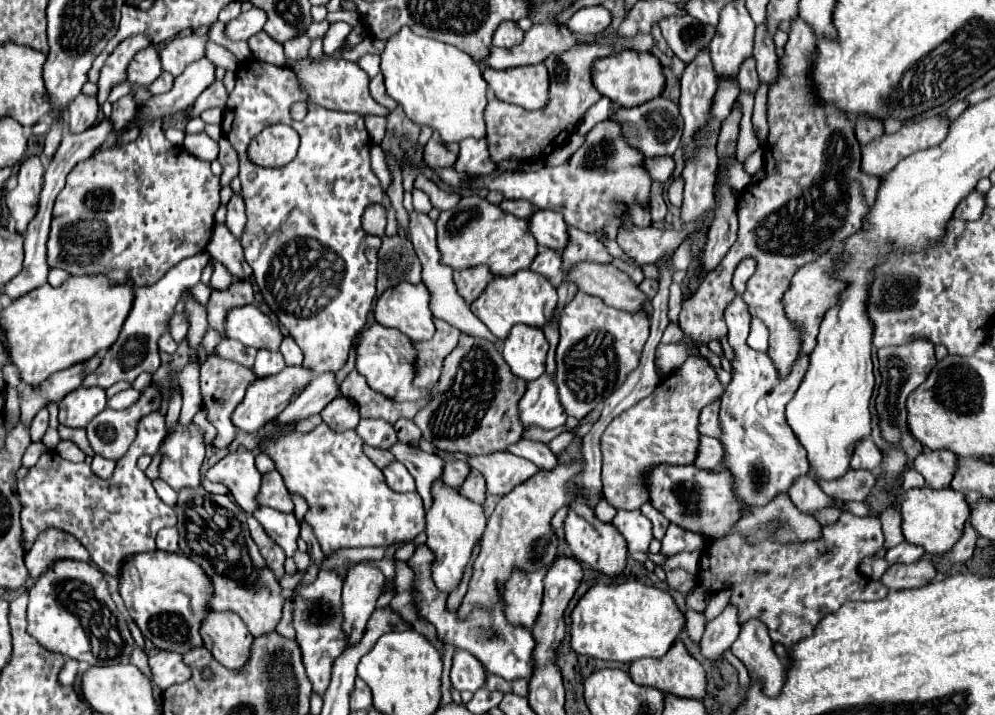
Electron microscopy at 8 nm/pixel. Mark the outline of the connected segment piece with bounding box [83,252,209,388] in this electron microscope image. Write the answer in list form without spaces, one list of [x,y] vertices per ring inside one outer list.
[[[201,252],[197,256],[185,258],[181,264],[173,266],[163,278],[161,282],[149,286],[149,288],[137,288],[135,290],[135,300],[133,300],[133,310],[129,312],[121,334],[117,338],[117,342],[105,352],[101,366],[91,372],[85,380],[83,386],[91,388],[91,386],[99,386],[99,388],[109,388],[111,384],[119,382],[119,380],[127,380],[133,382],[141,372],[149,372],[153,374],[159,366],[161,366],[161,356],[159,356],[159,338],[163,334],[169,332],[169,320],[175,312],[177,302],[181,300],[181,296],[193,288],[199,278],[203,268],[209,262],[209,252]]]

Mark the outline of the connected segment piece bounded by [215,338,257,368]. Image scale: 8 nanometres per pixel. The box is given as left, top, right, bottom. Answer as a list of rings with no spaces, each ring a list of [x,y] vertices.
[[[223,338],[217,346],[215,346],[215,352],[217,356],[221,358],[227,358],[227,360],[233,360],[241,366],[247,366],[247,368],[253,368],[253,362],[255,362],[255,354],[257,350],[253,348],[247,348],[243,344],[239,344],[237,340],[229,340],[229,338]]]

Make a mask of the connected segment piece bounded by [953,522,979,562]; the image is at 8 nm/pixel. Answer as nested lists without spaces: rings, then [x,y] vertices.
[[[967,522],[963,538],[961,538],[961,540],[955,544],[955,548],[953,548],[955,560],[961,560],[961,562],[963,562],[963,560],[971,558],[971,554],[973,554],[973,550],[975,550],[975,544],[977,544],[977,538],[979,538],[977,530],[971,526],[971,522]]]

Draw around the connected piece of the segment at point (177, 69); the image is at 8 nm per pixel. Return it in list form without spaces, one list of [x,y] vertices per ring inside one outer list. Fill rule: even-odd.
[[[207,36],[173,38],[159,52],[161,68],[165,72],[171,72],[173,76],[179,76],[191,62],[197,62],[205,56],[205,42]]]

